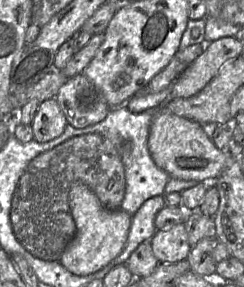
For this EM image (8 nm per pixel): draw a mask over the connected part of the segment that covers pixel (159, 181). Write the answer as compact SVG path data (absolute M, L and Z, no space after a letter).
M126 105L112 107L102 121L84 128L75 128L67 124L63 133L57 137L57 139L60 138L60 143L62 143L73 136L99 133L113 142L119 150L125 171L126 189L121 209L131 216L133 216L149 198L160 195L163 196L165 186L170 179L169 174L155 164L148 148L150 124L154 113L162 106L164 105L140 113L129 111Z

